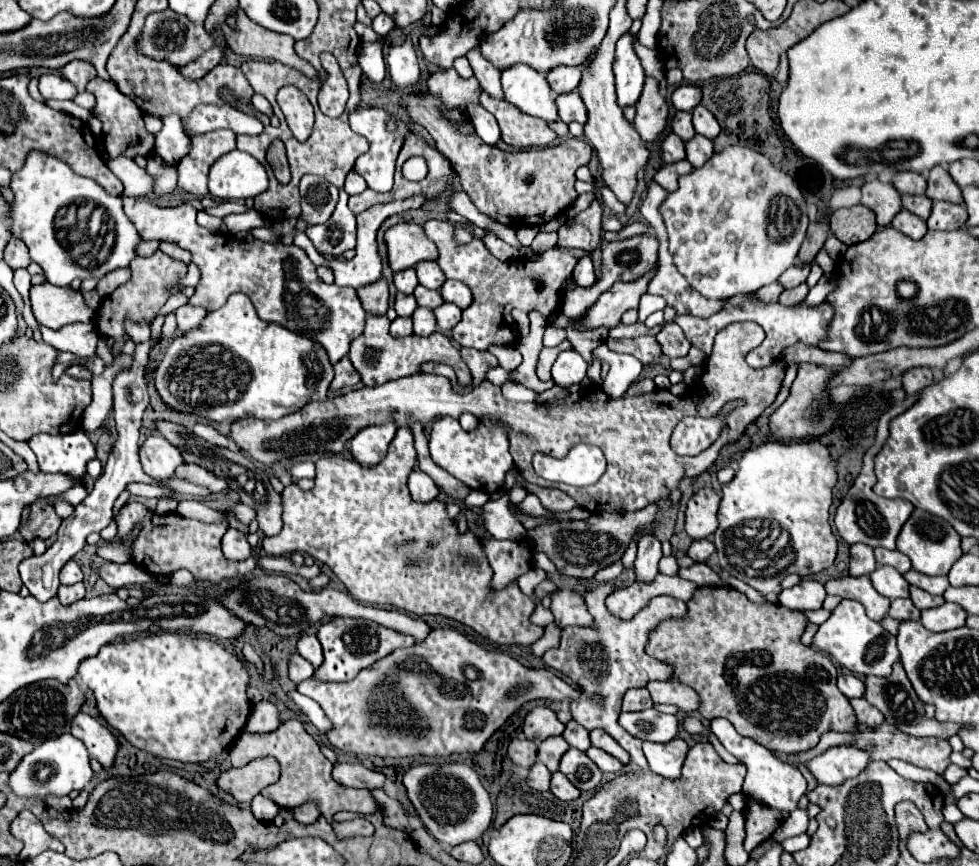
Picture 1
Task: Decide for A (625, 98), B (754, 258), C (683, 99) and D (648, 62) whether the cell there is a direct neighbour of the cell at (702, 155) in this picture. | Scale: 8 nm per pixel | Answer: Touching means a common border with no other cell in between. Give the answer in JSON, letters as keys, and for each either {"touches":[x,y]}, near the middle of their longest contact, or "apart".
{"A":"apart","B":{"touches":[705,162]},"C":"apart","D":"apart"}

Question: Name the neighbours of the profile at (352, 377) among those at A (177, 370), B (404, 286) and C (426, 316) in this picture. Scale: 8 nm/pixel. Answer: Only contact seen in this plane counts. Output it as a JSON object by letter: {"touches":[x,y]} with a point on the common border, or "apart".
{"A":{"touches":[333,376]},"B":"apart","C":"apart"}

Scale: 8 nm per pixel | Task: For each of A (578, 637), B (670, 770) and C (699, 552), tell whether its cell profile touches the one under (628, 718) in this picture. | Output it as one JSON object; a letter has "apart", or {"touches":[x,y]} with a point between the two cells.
{"A":{"touches":[626,729]},"B":{"touches":[660,742]},"C":"apart"}

